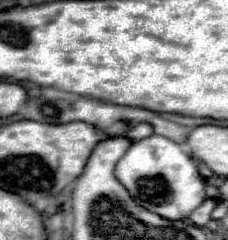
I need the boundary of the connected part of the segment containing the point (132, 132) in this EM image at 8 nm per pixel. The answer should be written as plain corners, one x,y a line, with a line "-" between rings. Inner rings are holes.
136,123
136,125
132,125
124,135
130,137
130,139
134,139
134,141
138,141
138,139
150,137
152,133
154,133
154,129
152,129
150,123

